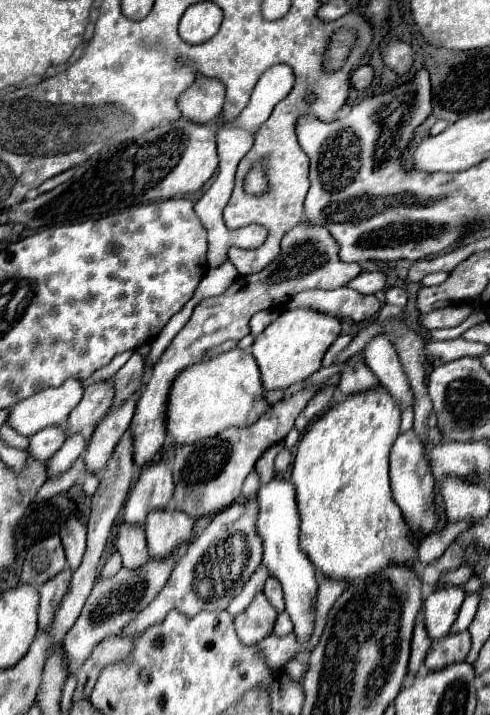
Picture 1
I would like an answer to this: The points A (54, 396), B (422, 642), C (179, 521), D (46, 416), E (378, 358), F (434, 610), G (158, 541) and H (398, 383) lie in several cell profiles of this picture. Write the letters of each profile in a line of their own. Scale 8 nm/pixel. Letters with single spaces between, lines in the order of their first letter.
A D
B
C G
E H
F

